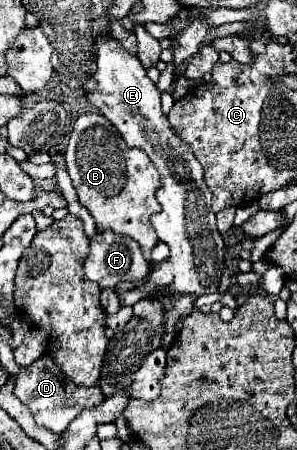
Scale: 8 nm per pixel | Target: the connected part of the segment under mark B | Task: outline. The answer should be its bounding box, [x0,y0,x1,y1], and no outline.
[65,113,159,265]

